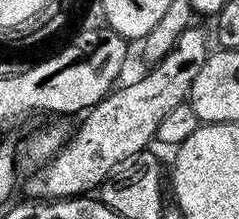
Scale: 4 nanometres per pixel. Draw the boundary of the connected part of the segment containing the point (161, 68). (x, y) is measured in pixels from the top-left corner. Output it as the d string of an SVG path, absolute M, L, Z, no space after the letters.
M193 24L189 26L186 32L182 32L182 36L178 36L176 47L155 63L147 71L147 74L142 76L142 80L139 80L138 84L113 89L112 93L104 97L97 106L93 106L91 110L87 111L83 115L84 123L81 124L80 131L73 138L71 135L65 141L60 153L45 165L49 166L37 178L29 180L29 188L34 193L44 194L40 196L47 196L52 200L79 198L99 188L106 180L106 176L110 176L112 169L118 164L122 164L122 160L149 149L150 143L155 139L158 124L162 124L166 112L178 108L178 104L186 101L192 89L194 76L198 76L198 72L202 72L202 64L206 64L208 59L210 53L208 38L199 30L198 26Z

